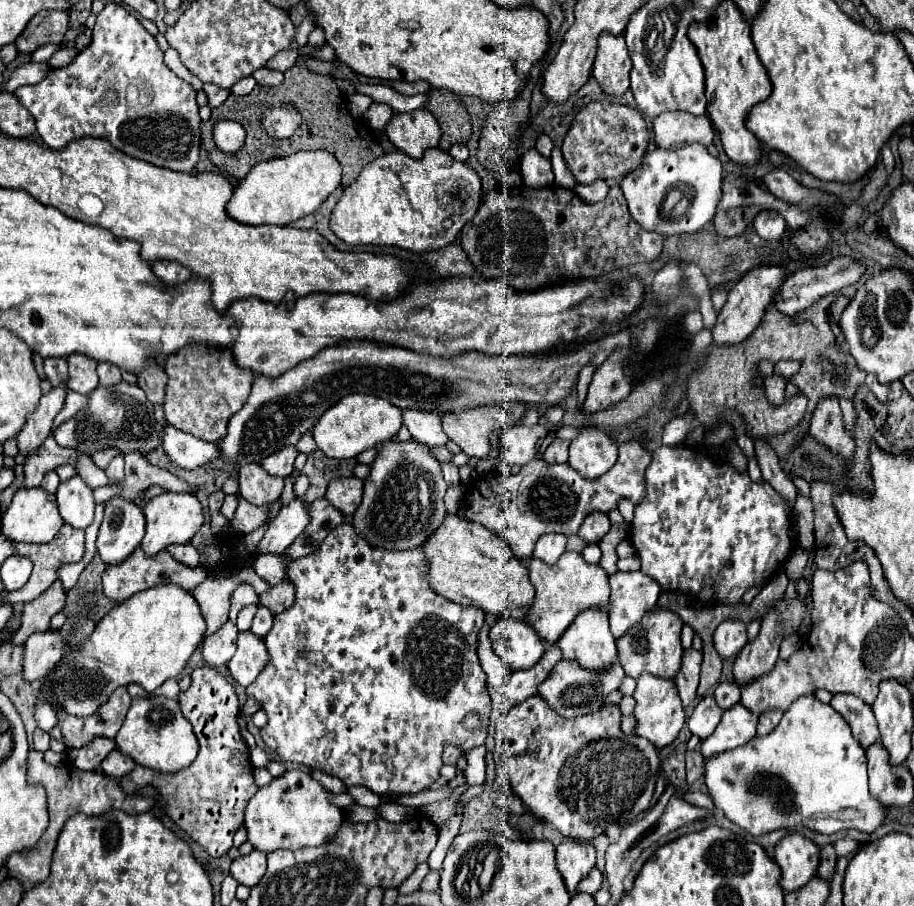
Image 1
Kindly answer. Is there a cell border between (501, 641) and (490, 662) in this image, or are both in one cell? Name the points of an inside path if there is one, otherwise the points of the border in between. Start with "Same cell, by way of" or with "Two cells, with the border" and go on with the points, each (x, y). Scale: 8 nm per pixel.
Two cells, with the border (491, 626), (488, 637), (492, 642), (495, 654), (498, 654), (499, 658), (503, 659), (509, 672), (511, 672)

